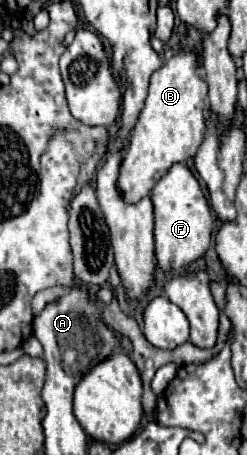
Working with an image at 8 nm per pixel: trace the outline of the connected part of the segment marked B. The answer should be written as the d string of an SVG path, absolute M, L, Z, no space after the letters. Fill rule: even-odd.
M181 48L175 56L151 74L149 94L139 120L133 128L127 156L121 166L119 188L127 202L137 202L147 196L157 180L167 174L175 162L191 160L205 138L205 108L207 82L197 74L199 54L195 48Z

